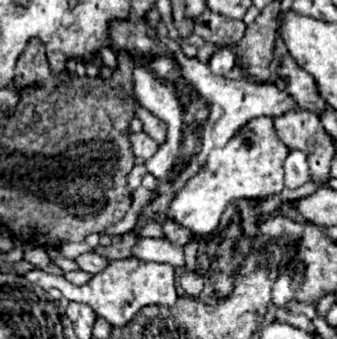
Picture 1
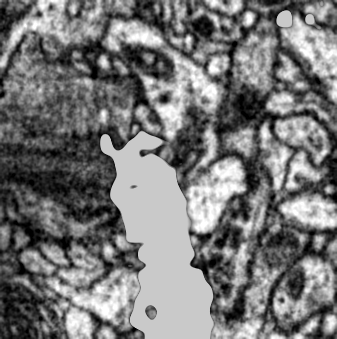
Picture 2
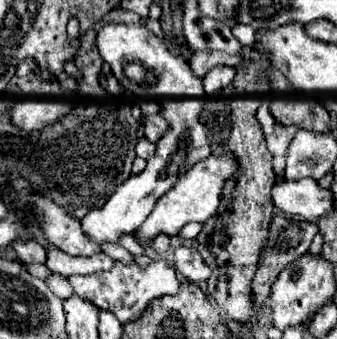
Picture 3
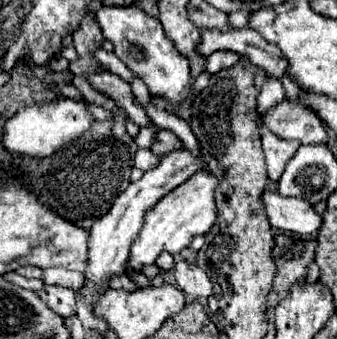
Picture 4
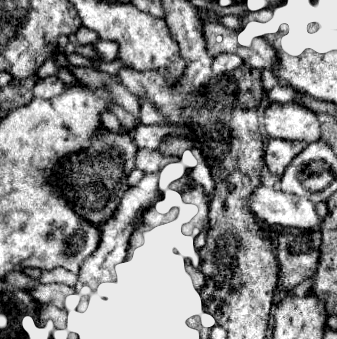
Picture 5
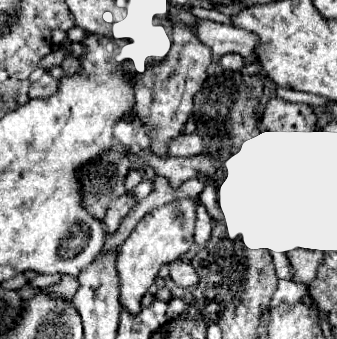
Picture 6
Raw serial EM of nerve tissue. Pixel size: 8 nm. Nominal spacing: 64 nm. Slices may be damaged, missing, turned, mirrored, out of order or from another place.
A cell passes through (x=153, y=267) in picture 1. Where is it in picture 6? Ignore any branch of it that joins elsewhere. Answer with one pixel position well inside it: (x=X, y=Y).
(x=134, y=333)

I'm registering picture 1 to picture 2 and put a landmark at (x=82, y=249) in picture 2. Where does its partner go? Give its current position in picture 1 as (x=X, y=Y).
(x=81, y=250)

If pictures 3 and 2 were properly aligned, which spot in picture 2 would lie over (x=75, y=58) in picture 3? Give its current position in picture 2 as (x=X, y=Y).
(x=76, y=40)

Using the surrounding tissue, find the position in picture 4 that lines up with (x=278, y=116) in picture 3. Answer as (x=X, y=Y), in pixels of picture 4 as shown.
(x=277, y=133)

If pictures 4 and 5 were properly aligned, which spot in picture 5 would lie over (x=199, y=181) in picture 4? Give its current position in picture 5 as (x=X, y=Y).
(x=200, y=186)

